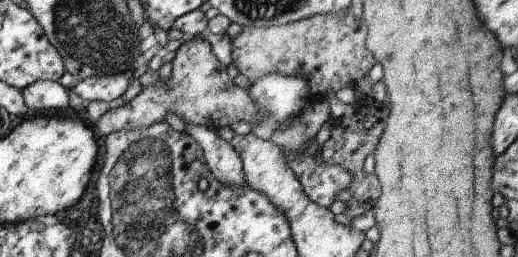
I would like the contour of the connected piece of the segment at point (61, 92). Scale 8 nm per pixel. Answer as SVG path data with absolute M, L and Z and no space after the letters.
M37 80L20 89L25 105L39 113L59 113L68 107L68 90L51 80Z

